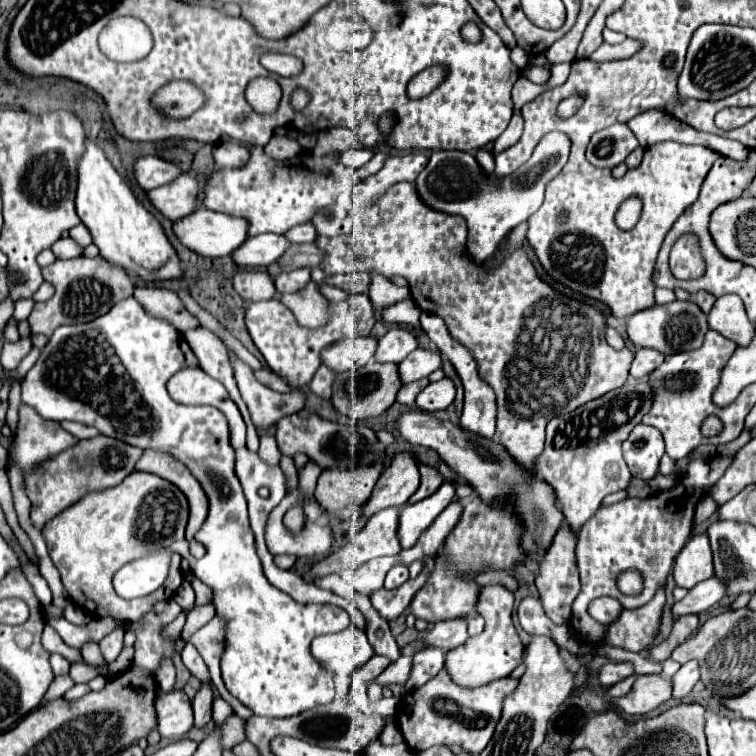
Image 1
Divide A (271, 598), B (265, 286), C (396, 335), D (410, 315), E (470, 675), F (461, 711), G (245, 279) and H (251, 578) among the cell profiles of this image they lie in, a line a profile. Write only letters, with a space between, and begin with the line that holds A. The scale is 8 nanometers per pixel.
A H
B G
C
D
E
F

